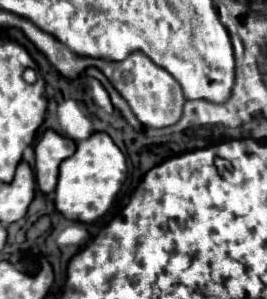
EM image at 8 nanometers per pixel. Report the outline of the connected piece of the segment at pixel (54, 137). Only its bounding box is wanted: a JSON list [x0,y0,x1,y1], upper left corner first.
[35,131,75,193]

